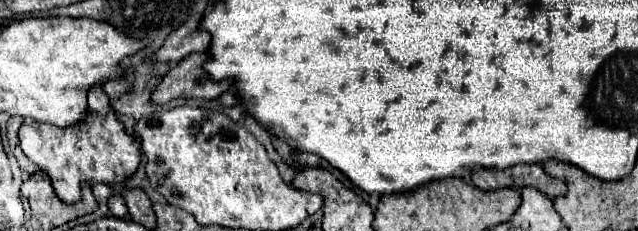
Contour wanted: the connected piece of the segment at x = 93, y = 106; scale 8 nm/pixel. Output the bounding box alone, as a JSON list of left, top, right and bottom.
[20,85,140,203]

